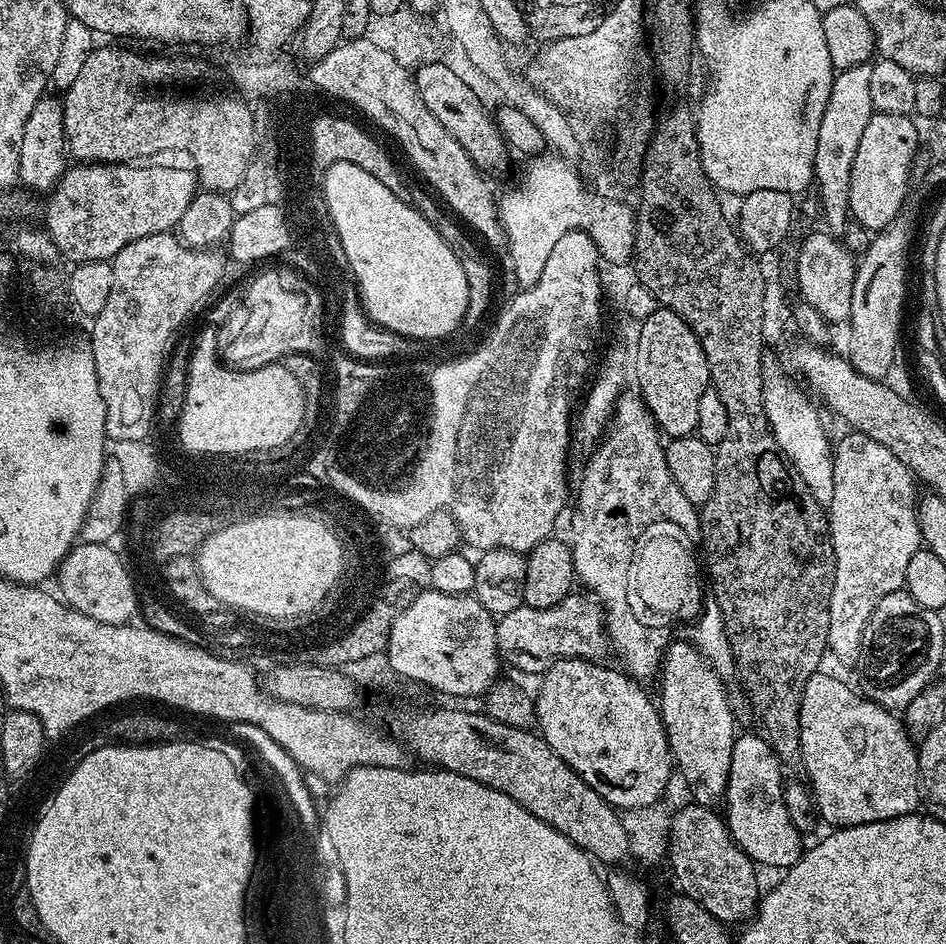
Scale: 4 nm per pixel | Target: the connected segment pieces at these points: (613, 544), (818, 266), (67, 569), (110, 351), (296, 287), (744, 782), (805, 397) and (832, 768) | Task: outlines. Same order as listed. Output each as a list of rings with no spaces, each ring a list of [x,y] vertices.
[[[625,390],[616,400],[602,439],[591,449],[592,457],[580,476],[580,489],[574,492],[576,509],[572,512],[570,547],[576,580],[584,583],[598,601],[611,647],[621,656],[619,663],[638,680],[659,671],[674,628],[649,631],[628,616],[628,604],[624,604],[624,552],[628,552],[628,540],[640,532],[644,520],[659,520],[652,516],[661,516],[672,527],[678,524],[681,538],[698,540],[700,536],[699,511],[674,482],[664,461],[664,450],[662,433],[639,391]]]
[[[819,231],[806,237],[804,241],[799,241],[797,280],[794,284],[797,289],[800,288],[799,299],[814,306],[830,325],[843,325],[850,314],[850,294],[856,277],[857,261],[844,245],[843,239],[827,231]]]
[[[77,543],[64,556],[59,576],[58,592],[68,607],[107,624],[126,624],[137,619],[138,610],[132,604],[132,583],[124,577],[124,567],[116,560],[112,546]]]
[[[159,232],[122,246],[122,250],[112,257],[110,263],[114,270],[114,286],[110,290],[110,298],[106,298],[106,306],[102,306],[100,313],[91,321],[90,335],[98,390],[102,394],[102,402],[106,402],[104,430],[109,441],[149,439],[148,431],[156,416],[156,399],[160,396],[160,375],[164,372],[168,343],[187,322],[188,315],[215,290],[216,283],[223,278],[225,257],[220,257],[218,253],[207,248],[189,248],[179,235]]]
[[[284,264],[258,273],[250,284],[244,282],[230,289],[210,312],[217,351],[223,361],[229,367],[248,371],[277,363],[290,354],[303,354],[310,348],[318,352],[322,345],[312,330],[321,304],[317,296],[316,286]]]
[[[737,735],[730,757],[728,784],[722,799],[722,815],[732,840],[752,859],[753,864],[765,864],[768,868],[779,870],[791,868],[802,855],[802,834],[790,820],[784,801],[786,777],[783,774],[780,759],[763,735]]]
[[[769,371],[764,378],[764,405],[766,406],[766,418],[768,425],[772,427],[774,438],[778,442],[781,452],[790,461],[793,470],[806,482],[810,494],[819,504],[827,506],[834,498],[834,444],[830,439],[828,441],[828,432],[824,429],[824,420],[820,417],[820,412],[815,408],[813,397],[799,383],[791,384],[780,372]]]
[[[827,670],[815,672],[806,682],[800,707],[800,737],[802,762],[808,772],[806,780],[815,799],[819,819],[832,824],[828,826],[849,828],[893,820],[913,815],[921,807],[918,748],[905,727],[905,721],[869,700],[867,695],[860,693],[859,696],[846,681],[831,676]]]

